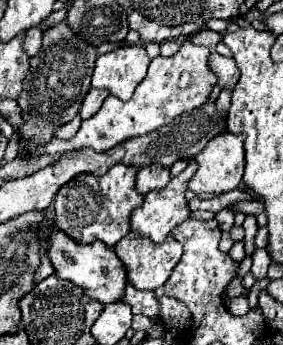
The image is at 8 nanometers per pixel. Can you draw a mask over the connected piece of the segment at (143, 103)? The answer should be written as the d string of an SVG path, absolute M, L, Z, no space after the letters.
M184 40L180 44L180 50L174 56L152 58L146 78L138 84L134 96L128 102L122 102L116 96L108 96L104 100L102 108L92 118L82 120L78 134L69 142L54 138L51 143L26 150L23 155L55 154L79 148L92 148L96 152L104 152L104 150L110 150L128 138L144 136L152 130L160 130L162 126L174 122L180 114L192 112L194 108L202 106L208 100L208 94L216 86L216 74L208 66L208 54L210 54L208 48L196 46L190 40Z

